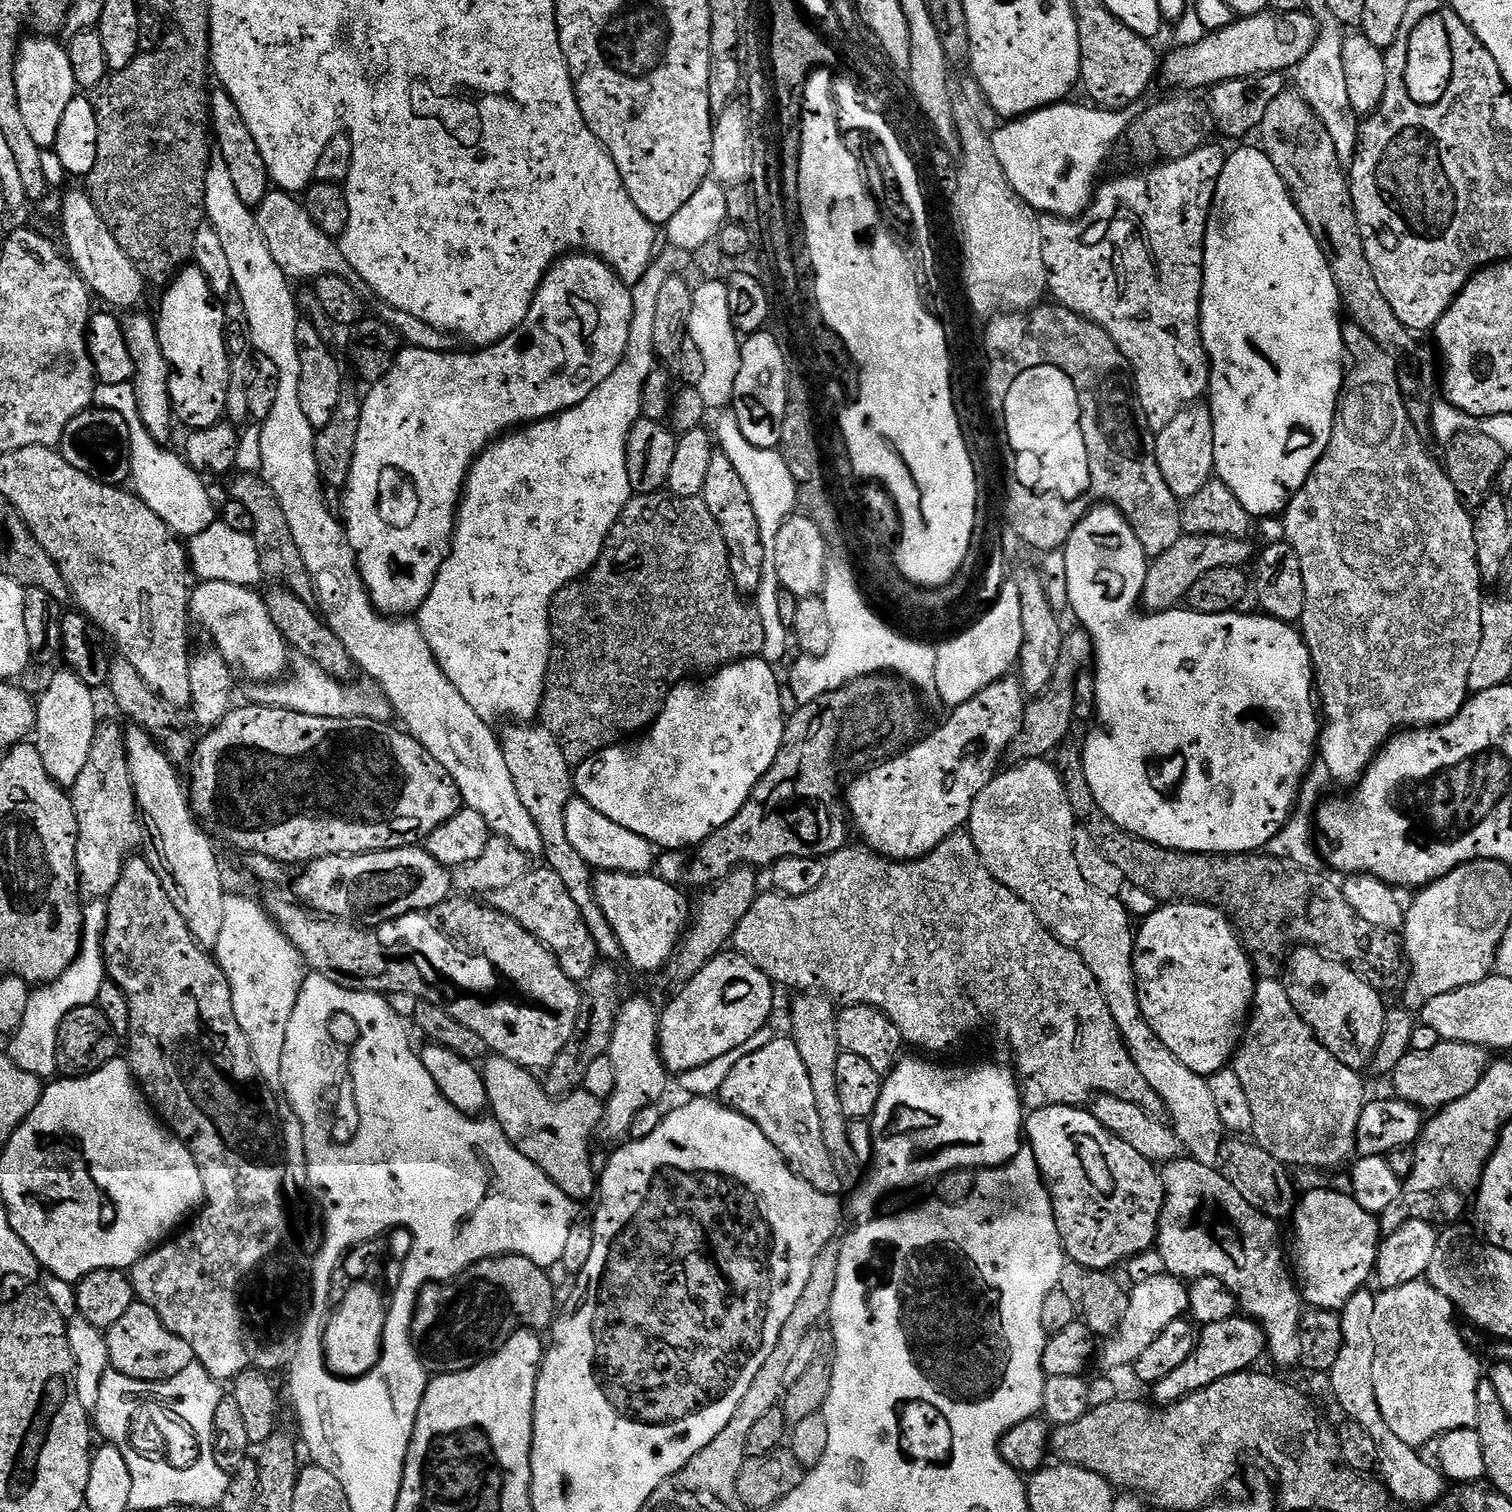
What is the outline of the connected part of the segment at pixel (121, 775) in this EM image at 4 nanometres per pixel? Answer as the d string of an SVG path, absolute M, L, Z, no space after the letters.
M97 723L90 758L78 774L78 782L70 789L74 814L78 818L78 874L80 894L85 901L107 898L118 884L125 859L145 843L146 829L136 806L134 786L130 782L130 766L124 745L123 727Z

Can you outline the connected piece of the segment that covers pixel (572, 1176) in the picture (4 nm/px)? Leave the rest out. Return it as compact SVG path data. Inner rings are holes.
M498 1055L485 1059L482 1071L488 1108L512 1145L538 1165L573 1202L591 1196L593 1199L598 1192L598 1172L592 1169L592 1135L597 1135L604 1122L602 1101L583 1090L553 1098L529 1069L519 1068Z

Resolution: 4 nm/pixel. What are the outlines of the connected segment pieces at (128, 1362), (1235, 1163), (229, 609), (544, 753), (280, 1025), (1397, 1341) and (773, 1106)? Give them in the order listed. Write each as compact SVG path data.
M134 1302L114 1326L106 1329L108 1363L115 1371L135 1380L169 1380L194 1362L190 1346L156 1317L150 1306Z
M1244 1138L1232 1139L1234 1140L1229 1139L1220 1149L1219 1159L1224 1160L1222 1165L1224 1175L1235 1184L1236 1189L1246 1198L1246 1202L1254 1206L1254 1210L1266 1214L1277 1222L1283 1222L1287 1216L1289 1219L1295 1213L1298 1203L1296 1184L1288 1173L1291 1171L1280 1164L1278 1158L1274 1158L1274 1154L1266 1154L1266 1150L1262 1150L1259 1144Z
M200 582L191 589L188 611L191 623L193 625L201 624L212 635L213 641L211 640L211 643L216 651L222 654L224 661L241 677L244 675L248 680L256 680L252 682L275 682L289 671L290 647L282 634L279 633L277 626L274 626L274 622L270 620L265 597L258 592L251 587L231 585L230 582Z
M512 722L499 737L502 754L506 758L506 766L510 770L510 778L514 778L514 786L518 790L518 798L522 798L522 806L526 806L530 818L534 818L534 826L538 826L538 834L542 834L542 860L547 867L562 878L566 890L570 890L570 898L574 898L574 906L582 914L586 926L596 943L597 953L605 961L616 962L621 959L620 943L606 922L606 914L602 914L602 906L592 893L594 870L574 850L570 838L566 838L566 806L574 798L574 772L570 767L566 754L562 754L562 746L558 746L558 738L550 734L536 722Z
M232 892L225 895L221 933L212 953L230 983L234 1016L250 1043L259 1074L269 1089L279 1091L286 1031L306 975L304 959L261 903Z
M1427 1279L1406 1282L1405 1285L1396 1289L1386 1289L1377 1295L1374 1302L1374 1314L1372 1316L1372 1333L1374 1334L1374 1394L1378 1394L1378 1410L1382 1410L1382 1418L1386 1418L1386 1426L1394 1430L1397 1438L1402 1438L1412 1448L1420 1449L1430 1438L1446 1434L1450 1430L1462 1430L1463 1428L1475 1428L1478 1418L1478 1386L1482 1379L1482 1368L1480 1372L1480 1360L1468 1349L1468 1344L1464 1341L1464 1336L1460 1333L1460 1328L1456 1325L1458 1313L1452 1307L1450 1298L1429 1284Z
M774 1038L766 1046L762 1046L762 1050L754 1050L754 1054L746 1054L746 1058L742 1058L738 1062L738 1066L734 1066L734 1070L730 1070L730 1074L726 1078L726 1082L722 1082L718 1093L719 1099L728 1108L732 1108L735 1112L740 1112L746 1118L750 1118L750 1122L754 1122L758 1126L758 1130L762 1130L762 1134L766 1134L766 1138L770 1138L770 1142L782 1154L782 1158L787 1162L794 1174L798 1174L804 1183L814 1186L816 1192L821 1192L827 1196L836 1196L838 1190L836 1187L842 1184L842 1178L839 1173L834 1170L834 1162L830 1162L830 1154L826 1154L826 1142L822 1142L822 1122L818 1122L818 1109L814 1106L814 1089L810 1086L810 1074L806 1074L806 1066L802 1062L802 1054L798 1054L798 1046L790 1038Z

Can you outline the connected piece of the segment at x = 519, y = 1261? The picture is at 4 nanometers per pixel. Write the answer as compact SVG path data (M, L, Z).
M491 1256L488 1260L483 1260L477 1264L469 1266L464 1275L459 1277L455 1282L448 1283L448 1290L436 1290L436 1294L430 1300L430 1306L424 1306L426 1310L430 1310L430 1324L426 1328L426 1340L430 1346L430 1360L424 1364L425 1369L429 1373L445 1376L451 1372L461 1372L462 1370L470 1370L478 1362L482 1362L487 1356L493 1356L506 1341L512 1337L515 1332L521 1330L544 1330L551 1329L558 1315L558 1300L556 1304L557 1285L552 1283L552 1277L545 1269L540 1268L534 1262L530 1262L530 1258L522 1258L521 1256Z

